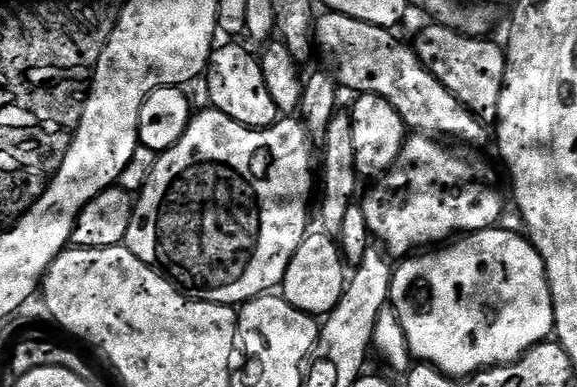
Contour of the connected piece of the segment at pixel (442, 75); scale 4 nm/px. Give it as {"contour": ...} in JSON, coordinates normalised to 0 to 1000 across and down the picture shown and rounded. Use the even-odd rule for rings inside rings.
{"contour":[[[747,59],[716,103],[719,140],[754,202],[769,220],[808,282],[832,313],[851,318],[863,305],[865,258],[879,181],[879,142],[870,114],[853,101],[808,96],[790,75]]]}

